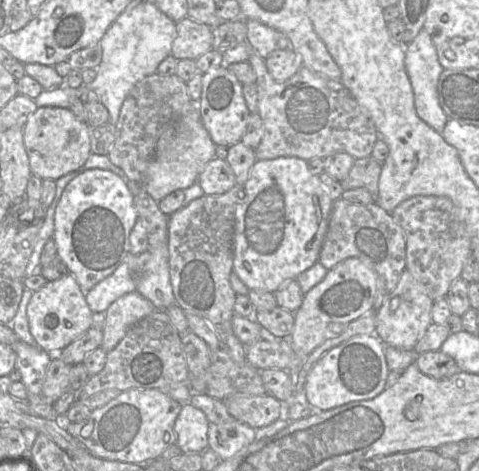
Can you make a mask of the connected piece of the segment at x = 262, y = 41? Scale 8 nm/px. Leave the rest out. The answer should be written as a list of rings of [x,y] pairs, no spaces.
[[[245,19],[247,25],[247,44],[250,50],[266,58],[276,50],[291,48],[288,37],[279,30],[269,27],[257,20]]]

